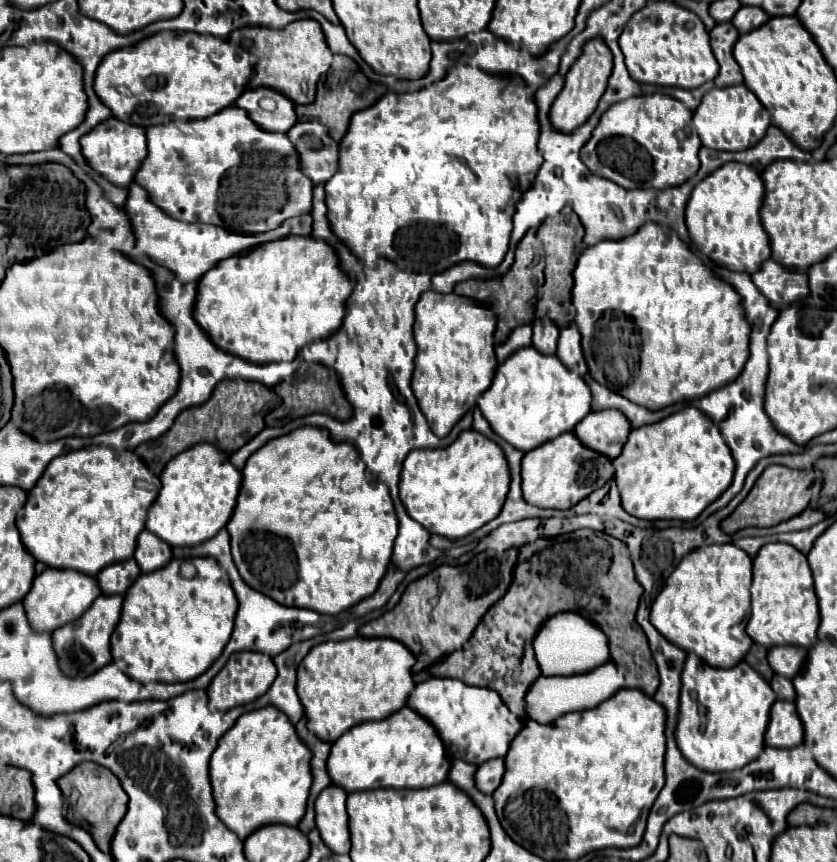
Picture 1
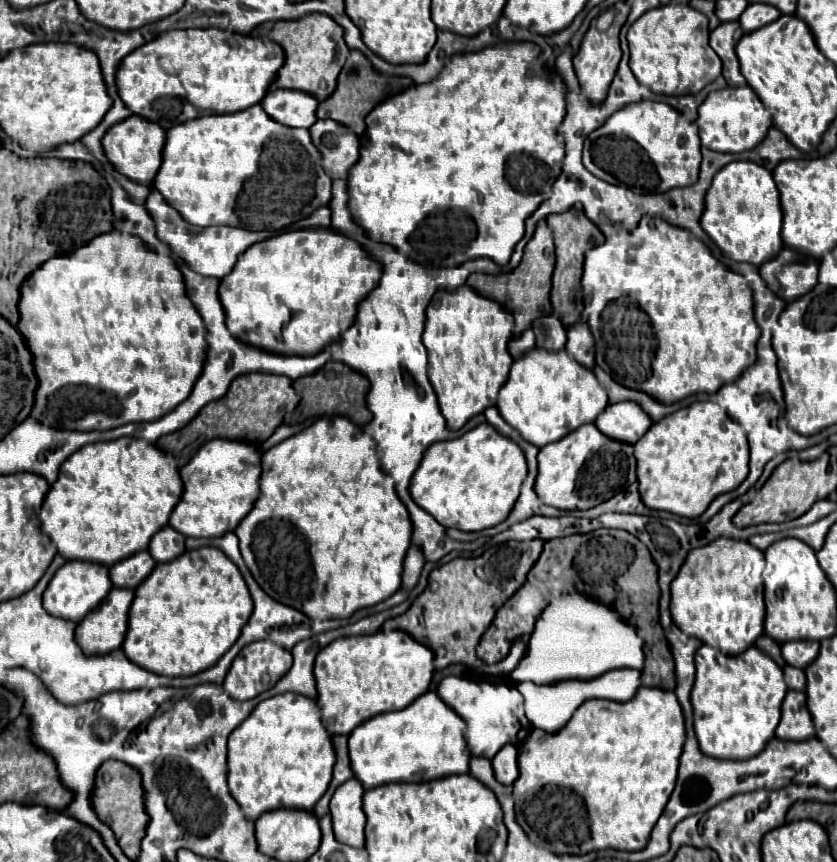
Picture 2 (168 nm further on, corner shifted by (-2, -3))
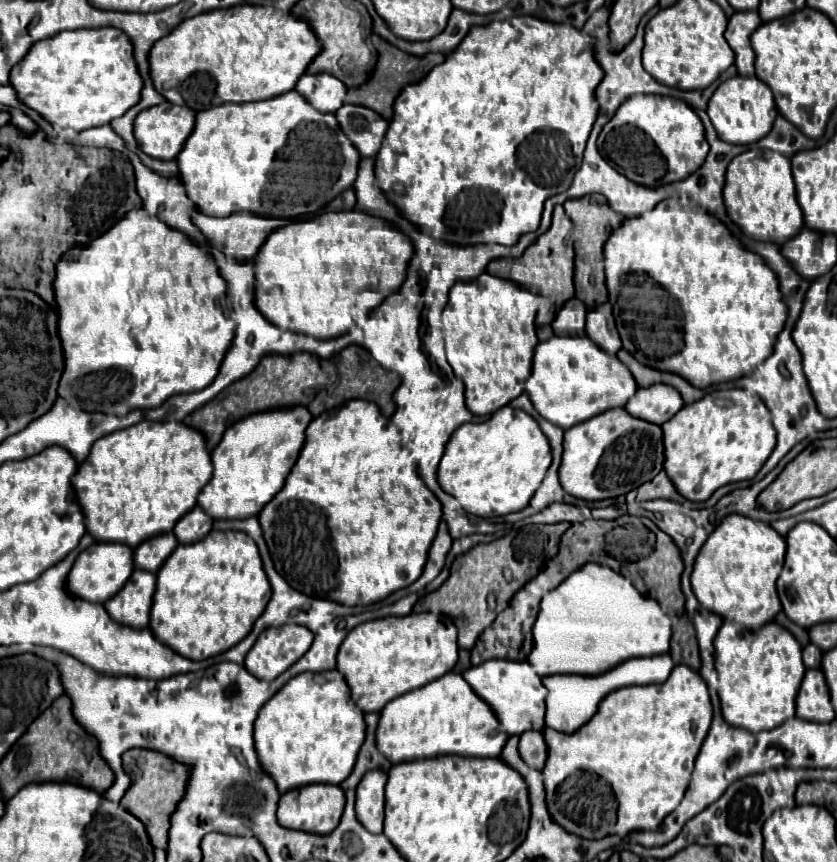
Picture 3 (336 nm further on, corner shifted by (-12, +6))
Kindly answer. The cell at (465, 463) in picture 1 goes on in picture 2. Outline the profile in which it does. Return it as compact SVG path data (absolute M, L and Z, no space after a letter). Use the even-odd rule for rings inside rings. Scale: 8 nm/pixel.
M488 423L452 441L434 443L422 457L410 485L414 501L444 527L482 531L506 519L528 475L524 451Z

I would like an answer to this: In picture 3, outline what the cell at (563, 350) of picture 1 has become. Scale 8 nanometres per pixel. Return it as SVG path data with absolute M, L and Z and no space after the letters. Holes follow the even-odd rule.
M606 302L586 314L586 336L604 352L616 354L620 350L620 336L616 332L612 306Z

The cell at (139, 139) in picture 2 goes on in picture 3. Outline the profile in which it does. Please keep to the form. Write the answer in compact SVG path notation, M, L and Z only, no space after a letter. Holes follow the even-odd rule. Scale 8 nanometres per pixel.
M168 102L140 112L134 120L134 136L136 136L138 148L144 154L158 158L158 160L174 160L178 152L182 150L186 138L190 136L192 128L194 128L194 110L186 106L174 106Z

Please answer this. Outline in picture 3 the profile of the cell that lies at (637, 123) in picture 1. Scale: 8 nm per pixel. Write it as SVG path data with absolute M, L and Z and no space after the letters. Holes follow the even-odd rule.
M640 94L628 98L604 124L598 136L598 150L628 180L658 188L696 172L704 164L710 146L702 120L686 102L660 94Z

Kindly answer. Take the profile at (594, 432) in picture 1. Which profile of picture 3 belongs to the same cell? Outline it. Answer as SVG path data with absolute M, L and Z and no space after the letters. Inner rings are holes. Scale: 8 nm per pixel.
M654 384L650 388L638 388L638 392L624 406L630 416L648 420L652 424L664 424L684 406L680 394L666 384Z

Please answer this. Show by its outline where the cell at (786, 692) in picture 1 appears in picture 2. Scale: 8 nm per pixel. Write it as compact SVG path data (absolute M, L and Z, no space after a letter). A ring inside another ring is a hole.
M786 665L784 667L784 677L786 677L786 683L790 689L794 691L804 691L806 687L806 675L804 675L804 669L796 669L792 665Z

